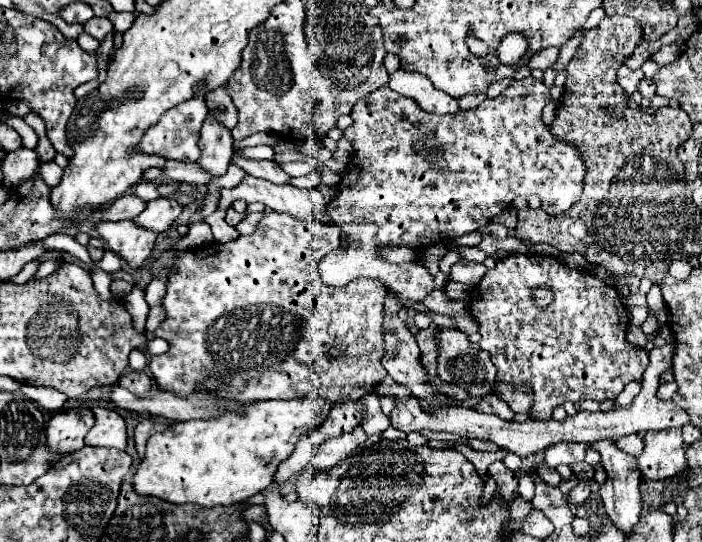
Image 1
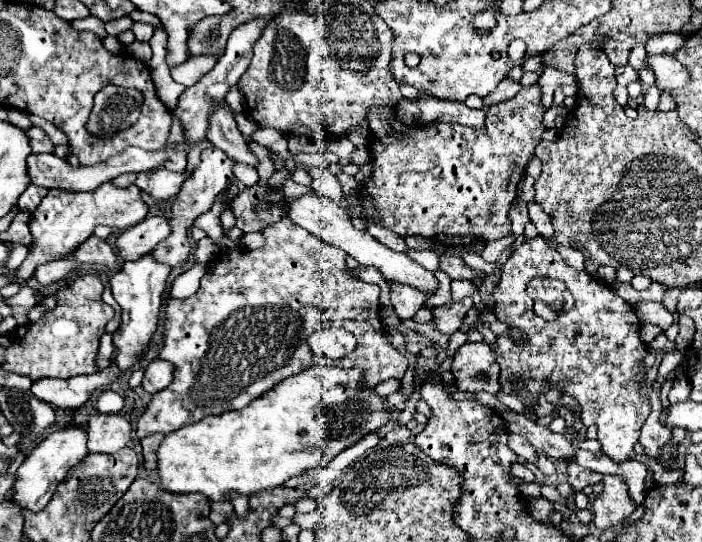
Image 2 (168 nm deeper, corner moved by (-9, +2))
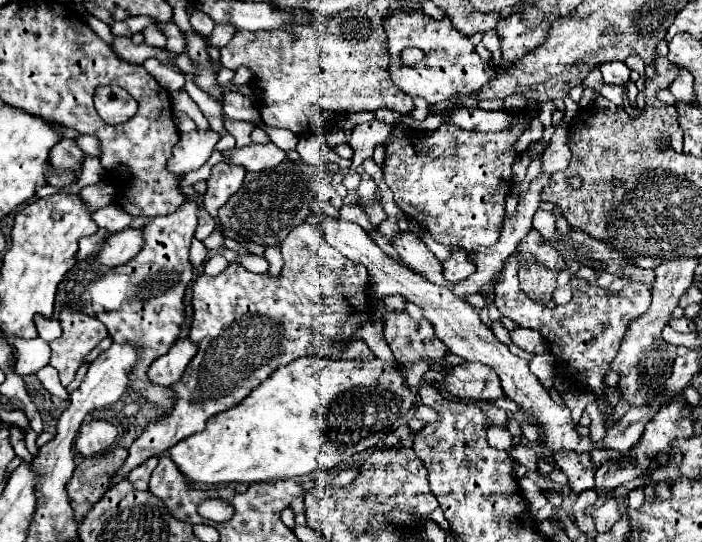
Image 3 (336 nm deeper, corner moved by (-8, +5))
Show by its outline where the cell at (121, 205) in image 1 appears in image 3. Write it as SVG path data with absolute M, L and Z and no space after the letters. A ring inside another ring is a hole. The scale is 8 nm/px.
M193 130L189 134L181 134L177 146L173 148L173 156L167 162L167 170L171 174L183 176L187 172L201 168L213 154L217 142L219 142L219 134L213 130L209 132Z

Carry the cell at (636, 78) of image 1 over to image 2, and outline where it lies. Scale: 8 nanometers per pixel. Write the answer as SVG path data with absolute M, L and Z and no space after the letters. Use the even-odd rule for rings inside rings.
M624 65L624 67L616 67L616 81L618 85L630 85L632 81L638 81L638 73L630 67L630 65Z

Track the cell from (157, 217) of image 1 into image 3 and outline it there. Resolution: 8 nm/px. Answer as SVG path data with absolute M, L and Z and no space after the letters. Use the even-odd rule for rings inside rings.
M127 228L117 234L109 234L97 254L97 260L109 268L121 266L133 260L141 252L143 244L145 238L141 234L141 228Z

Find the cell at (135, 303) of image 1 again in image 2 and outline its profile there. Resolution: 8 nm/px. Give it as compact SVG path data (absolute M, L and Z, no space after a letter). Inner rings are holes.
M114 362L98 373L78 375L72 379L38 379L32 383L30 391L40 399L60 409L76 409L82 407L90 393L100 389L102 385L110 385L117 381L123 374Z

